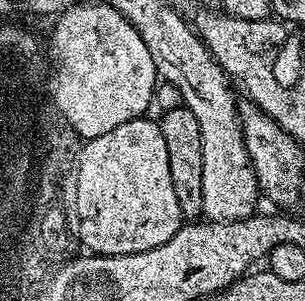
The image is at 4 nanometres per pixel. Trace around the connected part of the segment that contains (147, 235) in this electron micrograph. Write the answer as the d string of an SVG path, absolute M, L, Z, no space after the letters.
M151 116L135 117L106 135L98 135L87 146L82 160L75 163L76 217L80 220L80 241L85 250L102 257L130 255L150 251L178 232L182 214L174 183L170 179L170 159L166 155L166 139L162 139L159 120Z

